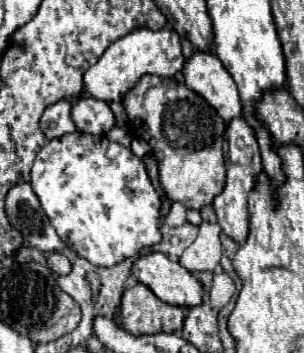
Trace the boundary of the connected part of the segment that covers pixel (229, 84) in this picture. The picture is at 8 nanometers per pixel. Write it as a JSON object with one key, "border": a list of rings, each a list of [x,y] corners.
{"border":[[[194,50],[192,56],[182,66],[184,84],[204,96],[208,104],[226,120],[232,120],[242,114],[242,104],[238,96],[236,82],[230,72],[220,64],[218,56],[212,52]]]}

